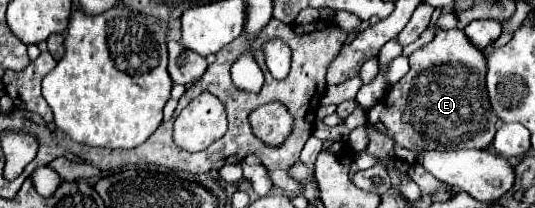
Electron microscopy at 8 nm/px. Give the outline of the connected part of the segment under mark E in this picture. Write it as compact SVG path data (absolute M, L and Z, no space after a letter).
M438 30L434 40L424 48L410 54L410 72L390 86L390 90L368 110L368 122L392 136L396 158L408 164L418 162L420 150L456 150L456 148L488 148L494 140L498 118L490 106L486 92L486 56L478 50L462 30Z

